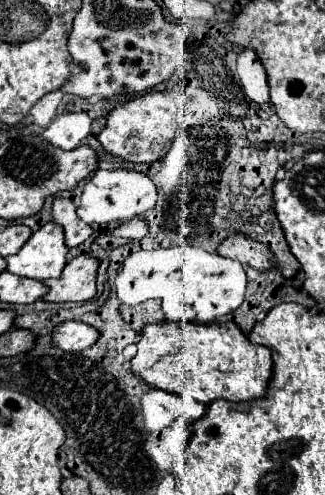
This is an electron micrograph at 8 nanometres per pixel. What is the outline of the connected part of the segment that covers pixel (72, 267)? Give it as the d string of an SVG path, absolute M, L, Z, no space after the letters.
M76 256L64 266L60 278L44 282L50 288L44 300L46 302L86 302L94 298L98 264L100 264L98 258Z

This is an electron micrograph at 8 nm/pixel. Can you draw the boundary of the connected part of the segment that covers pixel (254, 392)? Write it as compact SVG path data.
M234 322L148 324L136 346L138 354L132 358L132 372L152 388L190 396L202 404L220 398L230 402L264 398L272 376L272 352L266 346L254 346Z

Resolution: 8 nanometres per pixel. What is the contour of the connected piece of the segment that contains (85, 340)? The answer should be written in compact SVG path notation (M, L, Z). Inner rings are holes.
M78 320L62 322L52 332L54 346L58 346L66 352L82 352L84 348L92 346L98 340L98 336L100 334L96 332L94 326L88 326L88 324L78 322Z

